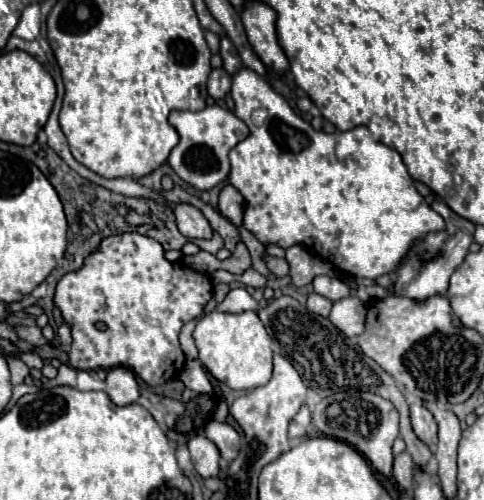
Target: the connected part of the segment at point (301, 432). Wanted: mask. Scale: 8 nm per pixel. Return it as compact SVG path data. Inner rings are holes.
M304 404L304 406L300 408L300 412L292 418L292 422L290 422L290 430L288 430L288 436L290 436L292 440L302 438L302 436L306 436L308 426L310 426L310 410L308 410L308 406Z

